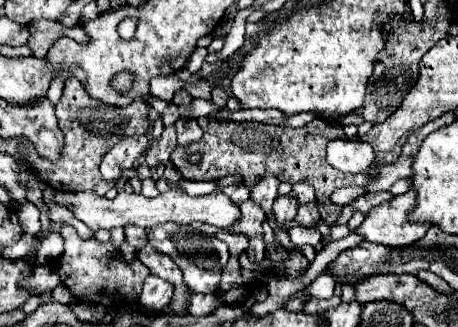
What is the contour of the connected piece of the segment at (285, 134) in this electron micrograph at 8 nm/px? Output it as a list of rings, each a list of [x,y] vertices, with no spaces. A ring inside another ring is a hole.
[[[197,119],[203,127],[203,137],[187,147],[175,149],[171,155],[175,167],[181,171],[181,175],[189,181],[215,181],[223,175],[241,175],[243,185],[253,189],[263,175],[275,175],[281,177],[279,181],[287,181],[291,185],[295,183],[307,183],[315,189],[315,201],[327,203],[331,193],[345,185],[367,185],[373,181],[371,173],[363,175],[345,175],[341,171],[335,171],[327,159],[325,159],[325,147],[331,139],[345,137],[341,125],[335,125],[333,121],[313,119],[301,129],[281,127],[281,125],[263,125],[263,123],[231,123],[231,121],[209,121],[209,119]],[[191,153],[201,153],[201,161],[197,165],[189,165],[187,157]]]

